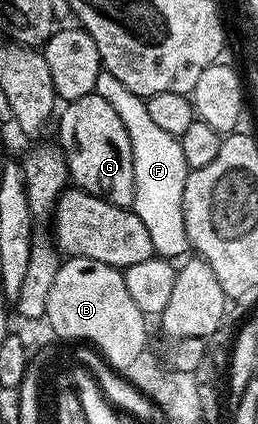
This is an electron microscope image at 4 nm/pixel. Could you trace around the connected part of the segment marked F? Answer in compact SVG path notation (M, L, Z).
M105 72L100 75L96 80L96 93L104 96L108 104L112 104L116 116L120 116L128 132L134 165L132 209L136 212L136 216L140 216L140 220L144 220L144 228L148 228L148 236L152 236L152 248L155 255L167 260L181 259L186 254L185 250L191 249L188 232L184 228L184 208L182 207L188 167L184 160L181 141L168 136L168 132L163 132L148 113L146 99L136 96L136 92L128 92L128 88L124 88L124 84L116 80L116 76Z

